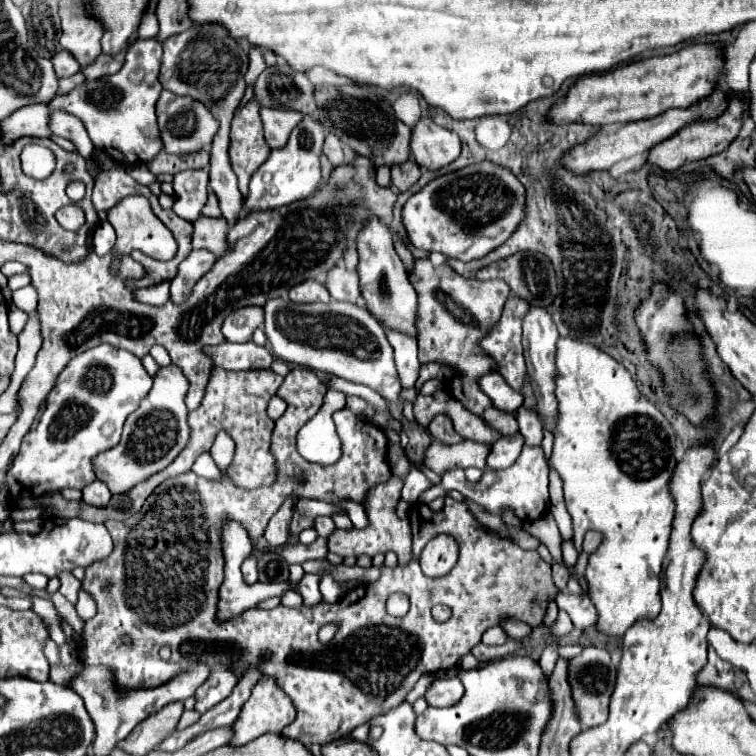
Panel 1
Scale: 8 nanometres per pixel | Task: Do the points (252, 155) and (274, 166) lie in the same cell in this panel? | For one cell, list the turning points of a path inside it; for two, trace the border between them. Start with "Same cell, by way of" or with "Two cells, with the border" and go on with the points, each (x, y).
Two cells, with the border (245, 197), (248, 195), (248, 184), (251, 182), (252, 176), (267, 161), (272, 150)

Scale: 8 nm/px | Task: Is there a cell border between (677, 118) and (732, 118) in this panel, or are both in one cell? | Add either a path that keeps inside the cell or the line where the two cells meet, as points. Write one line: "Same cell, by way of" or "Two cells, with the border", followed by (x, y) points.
Two cells, with the border (663, 142), (672, 134), (682, 131), (683, 127), (691, 125), (691, 123), (718, 119), (727, 110), (728, 102), (731, 102), (733, 95)

